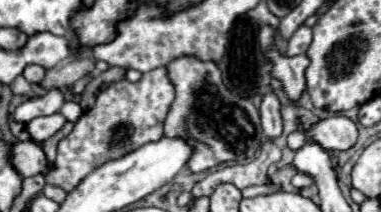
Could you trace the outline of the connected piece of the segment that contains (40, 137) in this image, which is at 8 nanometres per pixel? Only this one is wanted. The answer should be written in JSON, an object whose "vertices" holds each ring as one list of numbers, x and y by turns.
{"vertices":[[55,112,53,116,33,118,33,120,27,124,27,130,29,130,29,134,31,134,37,142,43,142,43,140,51,138,63,124,65,124,65,116,63,116,61,112]]}

